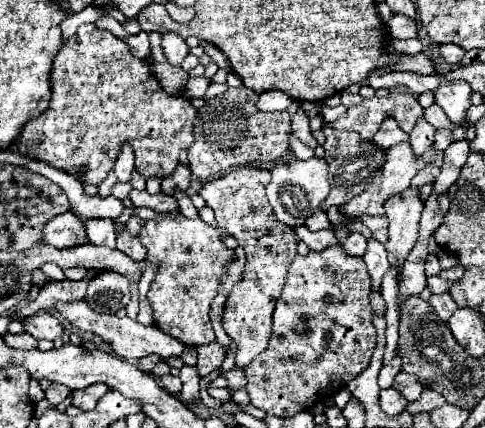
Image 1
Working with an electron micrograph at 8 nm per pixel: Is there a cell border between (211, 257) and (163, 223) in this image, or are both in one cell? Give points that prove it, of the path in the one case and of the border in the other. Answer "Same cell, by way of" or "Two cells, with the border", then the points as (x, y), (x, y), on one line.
Same cell, by way of (180, 257), (176, 242)

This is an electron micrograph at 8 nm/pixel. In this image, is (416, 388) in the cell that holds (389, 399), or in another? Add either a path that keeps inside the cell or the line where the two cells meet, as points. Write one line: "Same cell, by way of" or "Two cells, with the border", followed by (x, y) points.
Two cells, with the border (392, 387), (394, 388), (394, 390), (396, 390), (396, 392), (399, 392), (402, 396), (404, 396), (404, 398), (406, 398), (408, 402)

